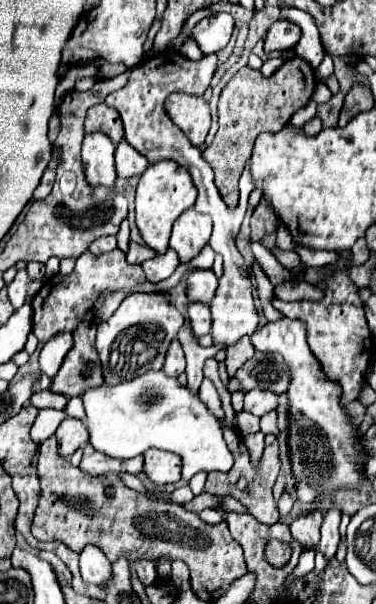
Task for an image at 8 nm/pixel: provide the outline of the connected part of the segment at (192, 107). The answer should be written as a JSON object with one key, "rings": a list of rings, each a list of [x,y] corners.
{"rings":[[[172,93],[166,99],[166,111],[170,119],[186,133],[194,147],[200,147],[210,131],[210,111],[202,97],[190,97],[186,93]]]}

